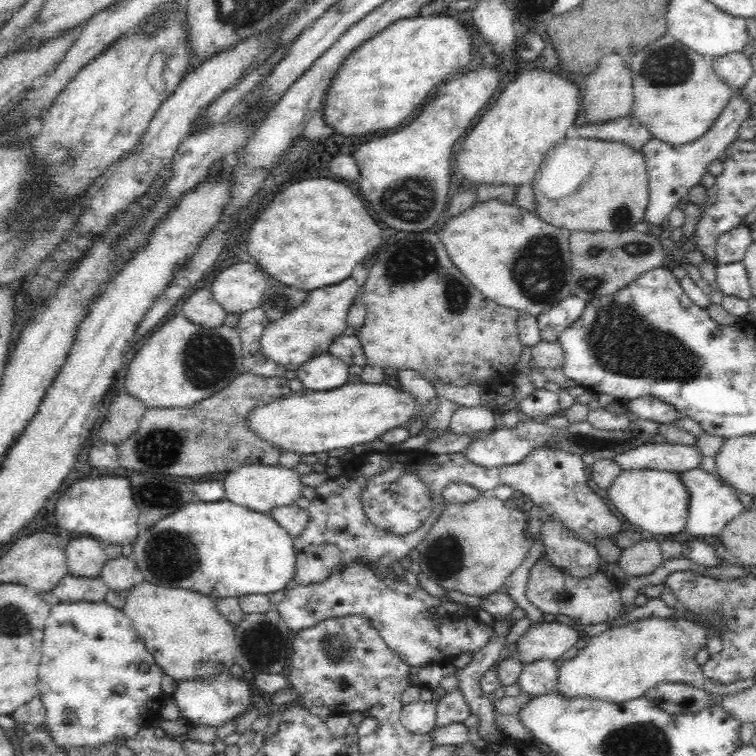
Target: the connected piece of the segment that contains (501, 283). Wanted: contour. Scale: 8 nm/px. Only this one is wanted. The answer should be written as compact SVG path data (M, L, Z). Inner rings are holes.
M492 198L449 218L438 235L454 266L476 290L500 306L538 316L571 294L570 234L515 203Z

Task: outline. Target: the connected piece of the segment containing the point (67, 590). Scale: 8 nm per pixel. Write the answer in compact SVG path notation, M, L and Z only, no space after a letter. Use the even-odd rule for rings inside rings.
M68 574L49 591L58 598L59 603L78 601L104 602L109 588L99 576L88 578Z

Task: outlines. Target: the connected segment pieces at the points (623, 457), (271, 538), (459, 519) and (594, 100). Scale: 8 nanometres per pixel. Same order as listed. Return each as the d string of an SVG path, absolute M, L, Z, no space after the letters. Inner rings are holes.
M661 439L638 448L630 448L624 454L614 456L612 462L623 470L667 470L682 473L700 466L702 455L698 446L669 444Z
M230 500L190 502L161 518L135 538L132 559L141 580L184 588L211 598L270 594L293 580L293 538L269 514L248 510Z
M491 493L481 494L473 502L446 504L438 520L428 530L428 536L418 546L422 558L421 572L446 590L457 590L479 597L496 592L498 588L504 587L508 576L525 560L531 548L531 541L526 536L529 519L527 515L528 513L520 508L515 510L508 508L502 500Z
M606 54L598 62L596 72L592 72L586 78L584 96L582 96L580 104L584 108L586 123L588 124L598 124L598 122L630 116L632 105L634 104L632 76L630 76L630 70L628 70L626 62L618 54Z

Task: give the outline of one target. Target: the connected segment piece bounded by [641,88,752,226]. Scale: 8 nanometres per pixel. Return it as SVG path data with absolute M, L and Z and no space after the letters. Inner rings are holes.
M736 88L733 90L731 98L724 110L720 113L720 116L716 118L714 124L698 140L688 144L674 146L672 144L664 143L657 138L651 138L644 144L641 150L645 156L645 163L647 166L649 203L645 206L645 213L642 221L649 222L651 226L665 224L668 214L670 214L671 210L679 204L678 202L680 202L682 198L686 197L688 190L701 184L700 179L704 176L708 164L713 160L720 159L725 148L728 147L733 140L737 139L739 126L750 116L749 112L751 106L751 102L748 102L741 96L741 92Z

